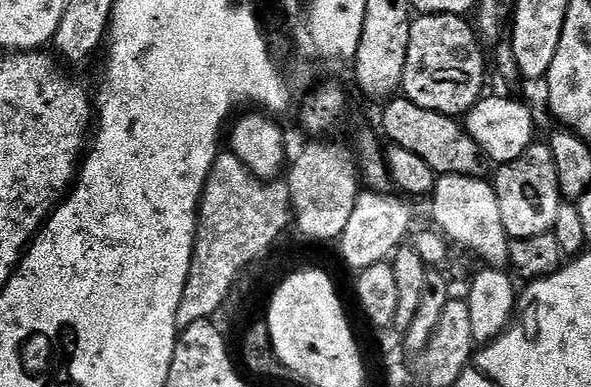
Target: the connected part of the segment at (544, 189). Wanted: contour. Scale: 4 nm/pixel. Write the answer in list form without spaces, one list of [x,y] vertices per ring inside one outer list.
[[[535,142],[519,158],[496,169],[497,180],[492,186],[497,192],[503,226],[509,240],[535,238],[553,232],[563,197],[559,190],[559,174],[555,170],[555,154],[548,143]]]

